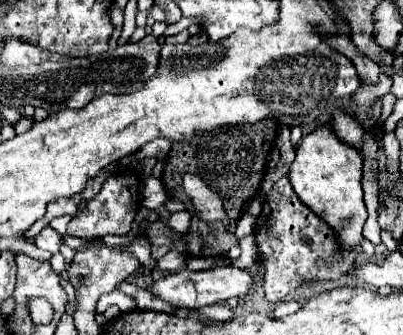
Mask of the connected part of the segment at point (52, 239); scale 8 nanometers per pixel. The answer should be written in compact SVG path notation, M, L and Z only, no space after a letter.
M45 227L41 233L37 233L33 239L31 239L39 249L45 249L45 251L51 251L51 253L59 253L61 245L65 243L63 235L59 235L53 227Z

